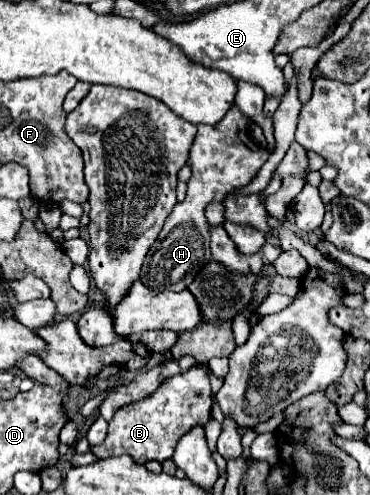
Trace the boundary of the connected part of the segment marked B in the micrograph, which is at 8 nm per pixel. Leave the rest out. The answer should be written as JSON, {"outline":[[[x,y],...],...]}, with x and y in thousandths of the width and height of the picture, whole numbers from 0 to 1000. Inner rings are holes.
{"outline":[[[519,741],[503,754],[454,762],[432,774],[432,782],[405,794],[400,802],[378,806],[373,814],[351,814],[324,822],[303,851],[292,855],[286,887],[243,903],[243,911],[265,927],[308,923],[308,919],[351,919],[373,939],[400,931],[443,935],[465,923],[481,887],[530,859],[557,859],[568,846],[573,822],[573,790],[568,790],[568,762],[551,741]]]}

